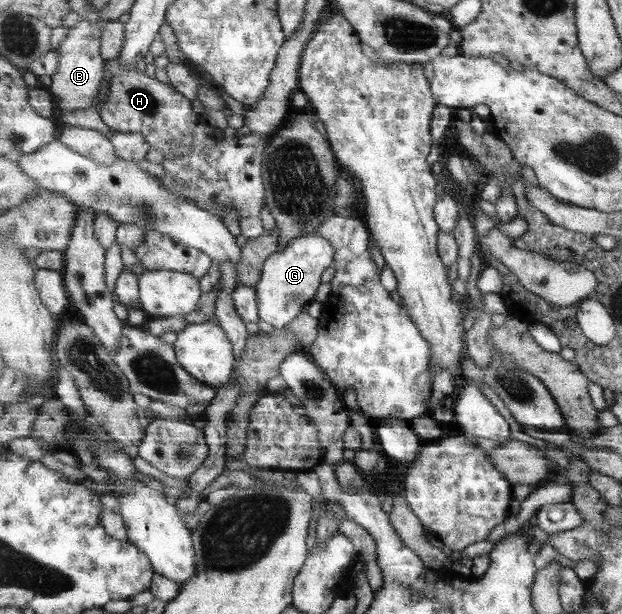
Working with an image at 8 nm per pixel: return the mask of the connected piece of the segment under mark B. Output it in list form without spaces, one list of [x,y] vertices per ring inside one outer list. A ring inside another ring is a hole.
[[[81,17],[81,21],[68,30],[69,32],[57,48],[60,55],[58,72],[51,78],[52,84],[48,87],[54,95],[59,114],[87,109],[96,103],[101,81],[105,79],[105,64],[107,63],[101,55],[103,28]]]

